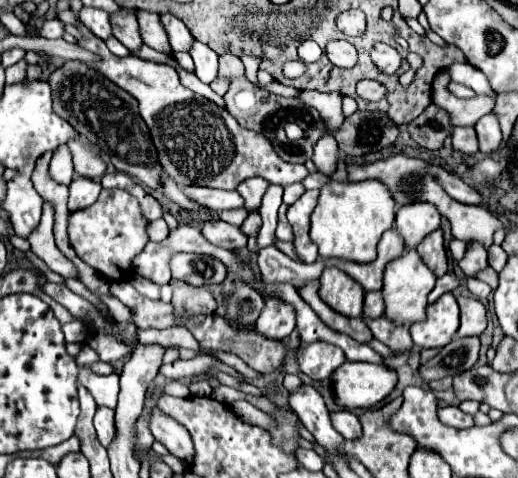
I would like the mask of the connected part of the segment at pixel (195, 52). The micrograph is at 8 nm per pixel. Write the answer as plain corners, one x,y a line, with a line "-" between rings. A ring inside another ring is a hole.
200,41
194,43
190,55
192,55
194,65
196,65
196,77
202,83
212,83
218,77
218,59
220,59
220,55
216,51
212,51
210,47
202,45

